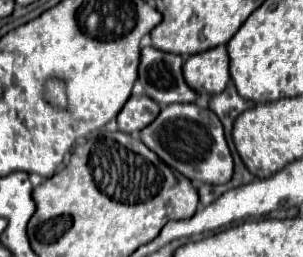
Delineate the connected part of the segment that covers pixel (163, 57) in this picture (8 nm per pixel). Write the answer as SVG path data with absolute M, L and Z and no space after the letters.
M144 36L142 38L142 58L140 58L140 66L138 66L138 84L144 88L146 96L150 96L160 106L168 106L174 102L194 102L198 98L198 94L192 88L188 88L188 84L184 82L182 64L184 64L182 56L156 50L150 44L150 36Z

